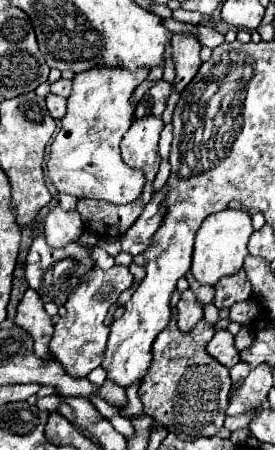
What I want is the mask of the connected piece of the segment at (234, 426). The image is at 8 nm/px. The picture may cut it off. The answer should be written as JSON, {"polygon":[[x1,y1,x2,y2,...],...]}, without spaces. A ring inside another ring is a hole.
{"polygon":[[250,409,248,413,244,413,244,415,236,415,236,417,226,417,224,421,224,427,228,429,228,431,238,431,238,429,244,429,244,427,248,427,248,423,252,421,252,417,256,415,256,409]]}

